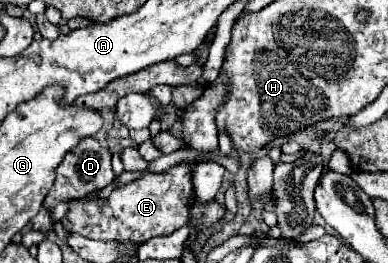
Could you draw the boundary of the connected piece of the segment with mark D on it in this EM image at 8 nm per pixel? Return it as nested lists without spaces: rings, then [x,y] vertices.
[[[95,138],[81,140],[79,146],[75,150],[71,150],[63,158],[61,166],[57,168],[57,178],[55,178],[55,184],[45,198],[45,206],[55,208],[59,202],[69,202],[73,198],[81,198],[81,196],[87,196],[91,192],[99,192],[107,184],[111,184],[115,178],[115,172],[111,168],[111,154],[113,152],[109,148],[103,148]]]

